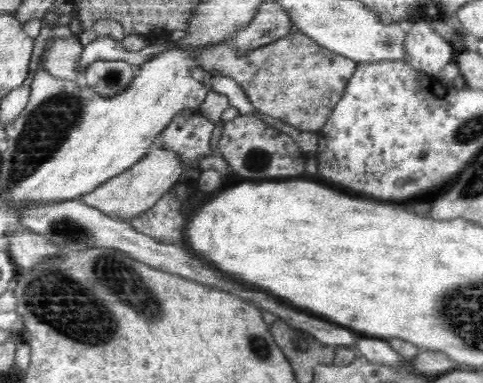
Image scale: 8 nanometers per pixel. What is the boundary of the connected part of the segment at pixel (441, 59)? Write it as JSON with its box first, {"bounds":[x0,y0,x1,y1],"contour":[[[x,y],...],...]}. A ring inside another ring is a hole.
{"bounds":[405,18,457,77],"contour":[[[428,18],[412,23],[407,28],[405,51],[409,64],[429,77],[436,77],[440,70],[457,58],[453,44],[439,37]]]}

